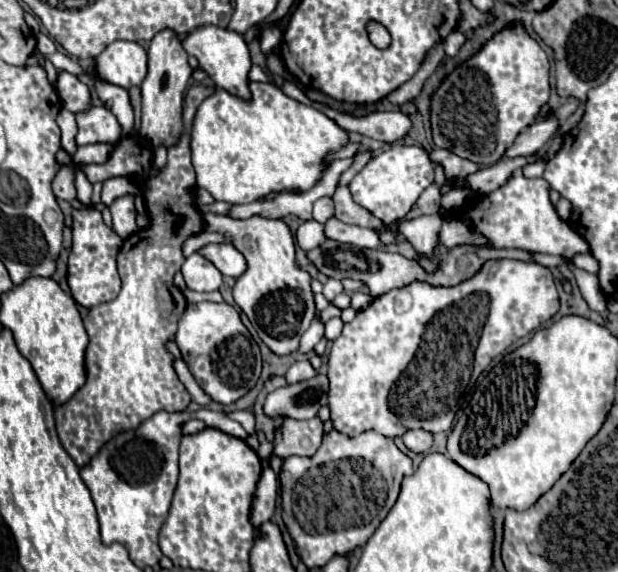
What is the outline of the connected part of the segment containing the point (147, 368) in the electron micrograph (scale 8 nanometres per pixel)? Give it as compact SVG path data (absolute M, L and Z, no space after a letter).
M193 86L185 94L185 134L177 146L169 148L167 166L161 172L153 172L153 148L139 134L119 140L109 156L107 164L81 164L81 172L89 182L103 182L113 176L137 178L145 186L145 202L151 224L147 230L131 234L117 256L117 268L121 274L121 292L115 300L93 306L83 320L89 334L89 346L85 350L85 384L65 402L53 404L57 434L79 468L119 432L141 426L155 412L183 412L191 396L173 370L173 356L167 352L165 342L173 338L177 320L181 318L187 302L179 288L173 284L175 270L185 260L181 256L181 244L185 238L203 230L203 218L193 204L195 174L189 152L189 122L201 100L213 94L213 88Z

